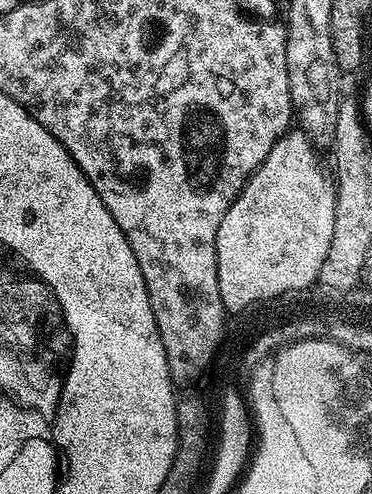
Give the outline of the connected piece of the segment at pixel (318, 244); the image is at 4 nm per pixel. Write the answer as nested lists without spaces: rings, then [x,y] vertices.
[[[288,130],[269,150],[265,162],[247,180],[241,194],[229,206],[221,226],[217,226],[215,253],[218,256],[219,284],[231,284],[231,304],[239,308],[250,300],[271,296],[272,293],[299,294],[319,279],[321,262],[325,262],[325,248],[333,242],[333,214],[335,189],[332,181],[323,177],[316,145],[300,130]]]

